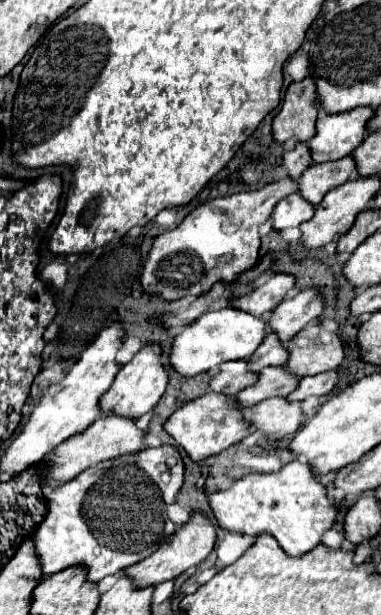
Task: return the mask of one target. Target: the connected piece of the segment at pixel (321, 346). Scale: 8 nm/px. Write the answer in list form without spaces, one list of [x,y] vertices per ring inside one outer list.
[[[309,322],[307,328],[301,328],[297,336],[287,342],[287,350],[289,358],[283,368],[297,378],[337,370],[345,358],[339,336],[323,330],[317,322]]]

